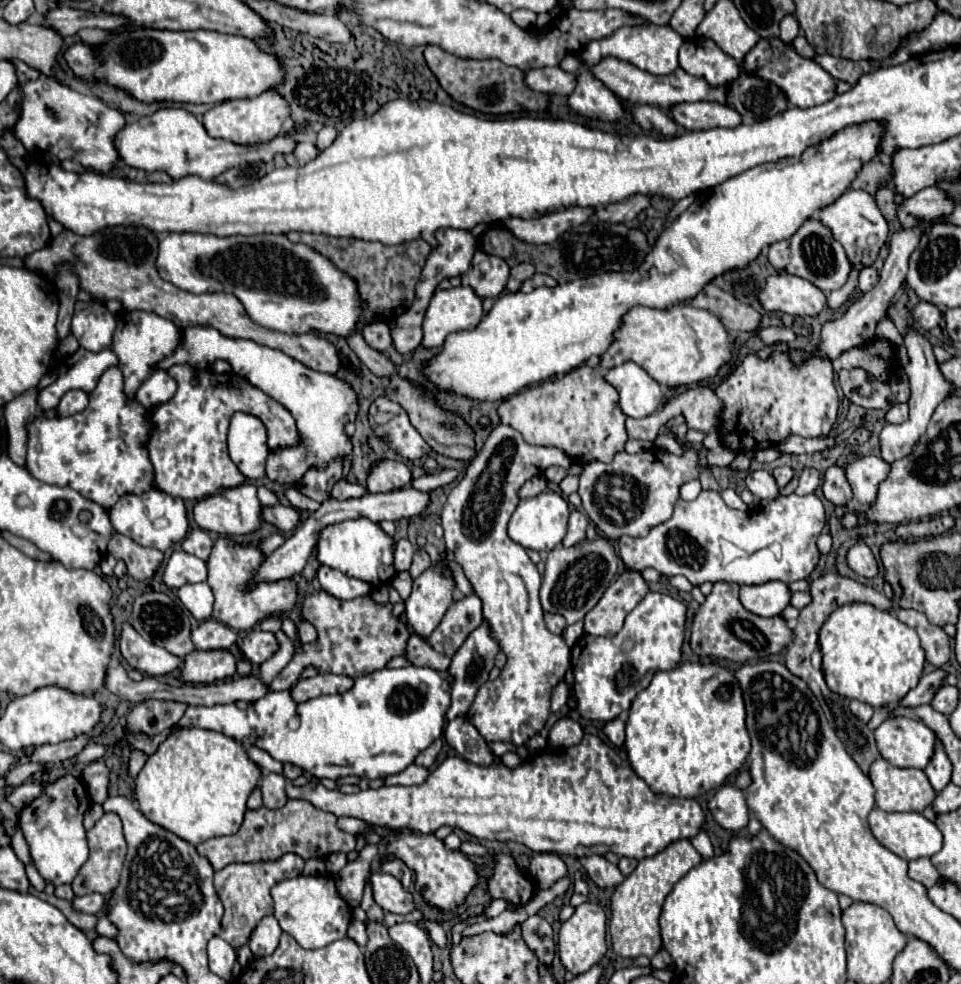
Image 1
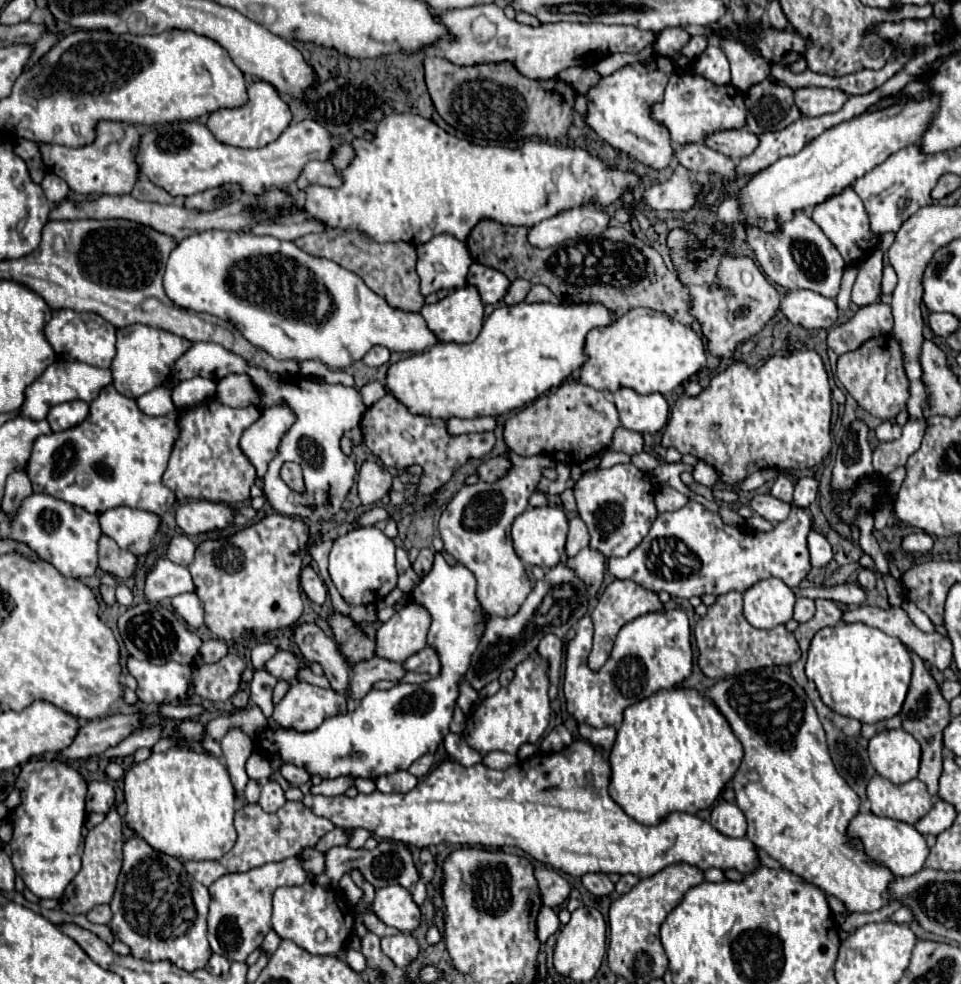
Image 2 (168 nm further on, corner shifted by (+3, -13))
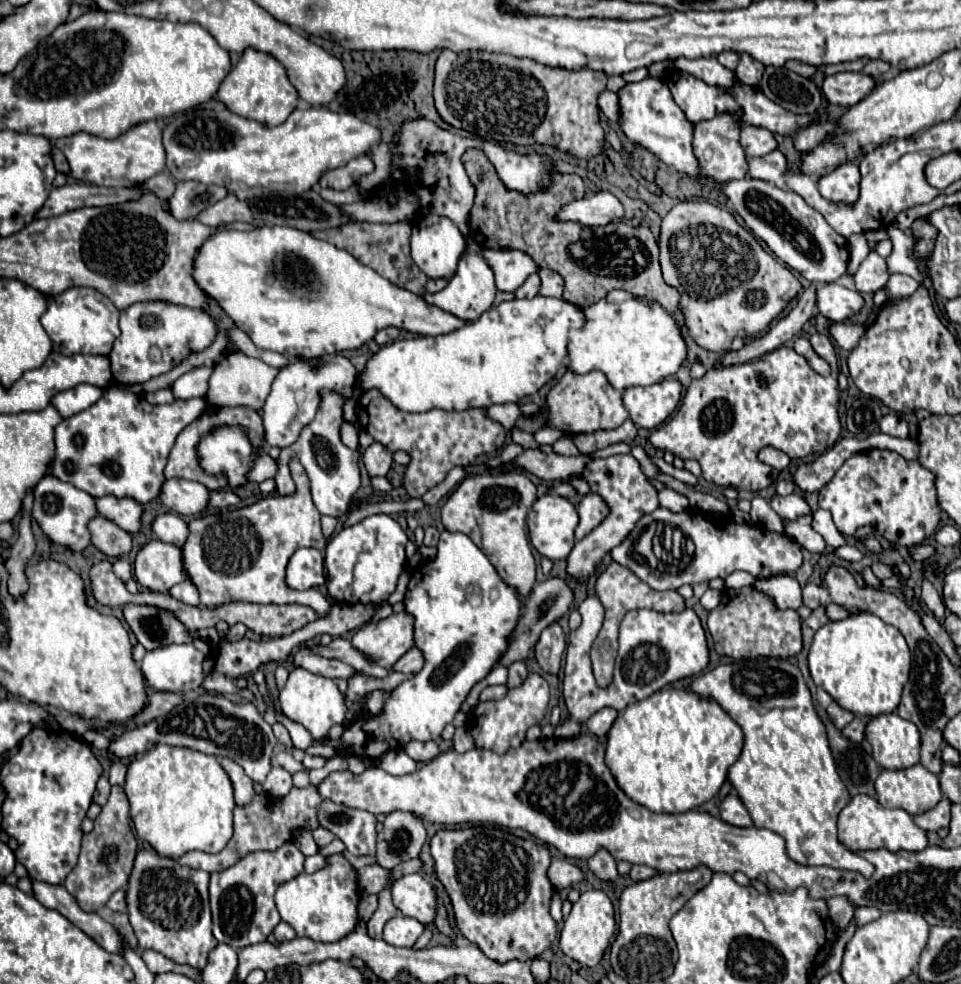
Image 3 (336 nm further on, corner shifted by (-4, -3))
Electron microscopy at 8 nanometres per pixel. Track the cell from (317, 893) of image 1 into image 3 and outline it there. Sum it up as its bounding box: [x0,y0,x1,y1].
[276,853,358,941]

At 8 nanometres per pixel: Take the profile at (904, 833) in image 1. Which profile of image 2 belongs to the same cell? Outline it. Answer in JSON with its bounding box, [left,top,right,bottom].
[849,813,929,877]

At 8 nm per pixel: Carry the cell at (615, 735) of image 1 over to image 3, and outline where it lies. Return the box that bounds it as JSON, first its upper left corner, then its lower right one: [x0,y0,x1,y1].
[586,707,618,737]

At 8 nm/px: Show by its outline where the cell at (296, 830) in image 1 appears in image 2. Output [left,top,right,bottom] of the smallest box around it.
[185,801,335,887]

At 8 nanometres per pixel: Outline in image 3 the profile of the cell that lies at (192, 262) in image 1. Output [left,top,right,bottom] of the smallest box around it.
[192,225,466,359]

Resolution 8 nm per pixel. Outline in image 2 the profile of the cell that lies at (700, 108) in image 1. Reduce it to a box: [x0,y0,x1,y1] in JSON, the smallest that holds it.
[705,129,757,159]

